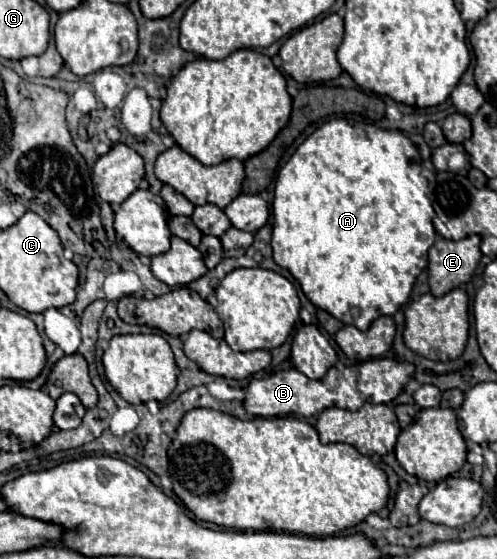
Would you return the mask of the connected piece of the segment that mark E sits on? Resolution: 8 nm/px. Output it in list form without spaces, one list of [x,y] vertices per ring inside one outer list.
[[[467,236],[459,242],[439,238],[429,250],[429,288],[433,296],[465,284],[481,260],[481,236]]]

